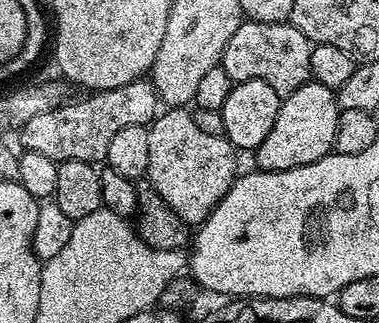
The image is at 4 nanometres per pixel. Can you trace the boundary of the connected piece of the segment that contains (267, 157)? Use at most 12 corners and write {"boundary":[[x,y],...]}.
{"boundary":[[314,80],[281,100],[255,168],[290,171],[328,156],[340,110]]}

